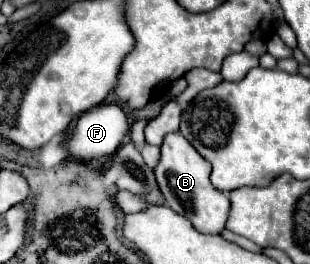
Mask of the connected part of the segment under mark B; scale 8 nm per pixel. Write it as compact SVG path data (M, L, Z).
M168 134L164 138L162 158L154 174L158 180L158 188L172 210L186 216L196 226L196 230L204 234L222 234L230 212L230 198L212 186L208 162L204 162L204 158L196 154L192 144L184 136Z

